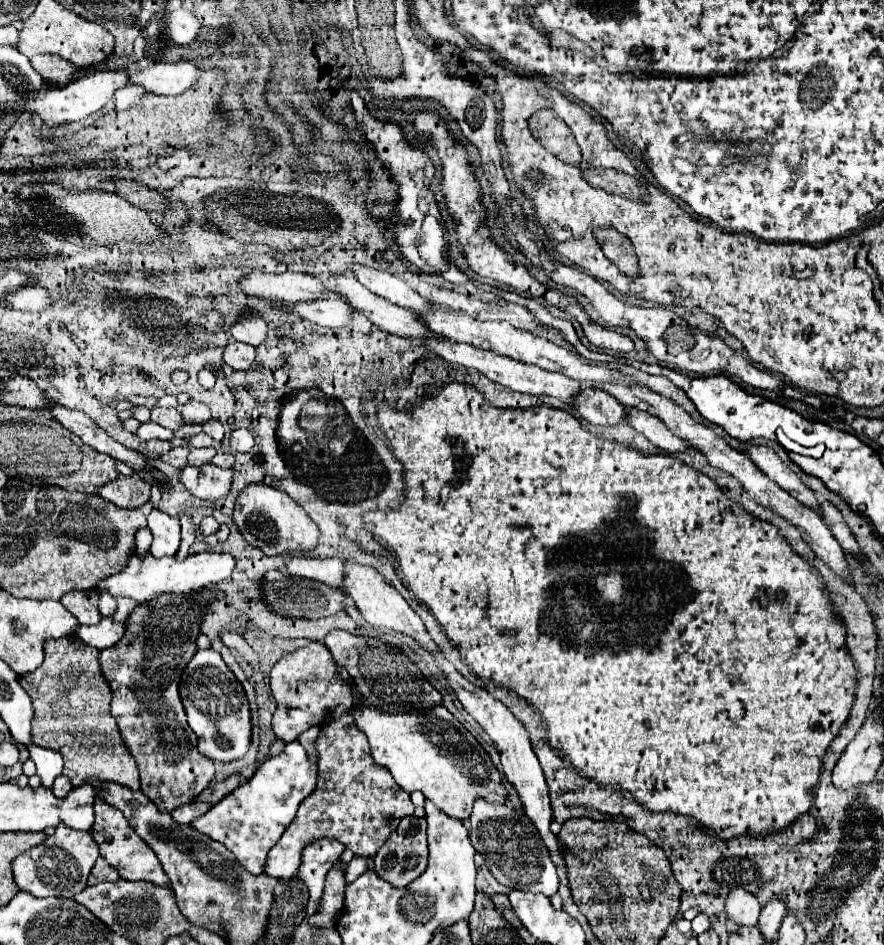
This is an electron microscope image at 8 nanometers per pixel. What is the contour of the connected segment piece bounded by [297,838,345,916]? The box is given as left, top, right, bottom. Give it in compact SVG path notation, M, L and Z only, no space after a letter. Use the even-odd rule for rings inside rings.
M321 838L311 842L303 852L303 862L297 872L297 880L303 880L303 884L309 888L309 906L307 916L315 914L317 904L323 894L323 884L329 868L339 860L343 854L343 844L331 838Z

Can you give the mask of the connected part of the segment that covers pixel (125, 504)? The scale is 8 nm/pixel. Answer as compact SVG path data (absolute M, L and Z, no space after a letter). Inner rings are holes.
M119 476L111 484L105 484L95 494L113 502L119 508L139 508L151 498L151 484L139 476Z

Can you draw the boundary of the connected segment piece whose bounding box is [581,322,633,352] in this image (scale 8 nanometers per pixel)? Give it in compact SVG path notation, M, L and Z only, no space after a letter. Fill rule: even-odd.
M581 322L581 326L583 326L587 340L597 348L615 350L615 352L631 352L633 350L631 338L627 338L615 330L607 330L607 328L601 328L591 322Z

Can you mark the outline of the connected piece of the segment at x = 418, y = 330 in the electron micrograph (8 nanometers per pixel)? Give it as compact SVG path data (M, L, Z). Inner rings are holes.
M329 274L329 276L325 278L325 290L327 290L327 292L333 292L333 296L337 296L337 298L345 300L347 304L351 304L353 310L365 314L375 326L379 326L381 330L385 330L385 332L389 332L389 334L403 336L403 338L409 338L409 336L411 336L411 338L417 338L417 340L425 340L425 338L431 336L429 330L427 330L423 324L419 324L419 320L413 318L411 310L401 308L401 306L397 306L397 304L391 304L391 302L387 302L385 298L379 298L377 294L369 292L367 288L363 288L353 276L347 276L347 274Z

